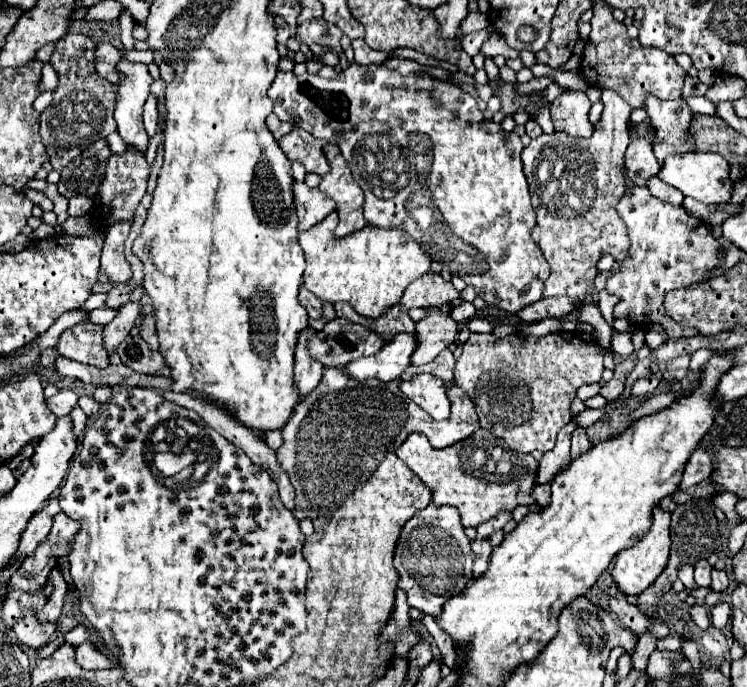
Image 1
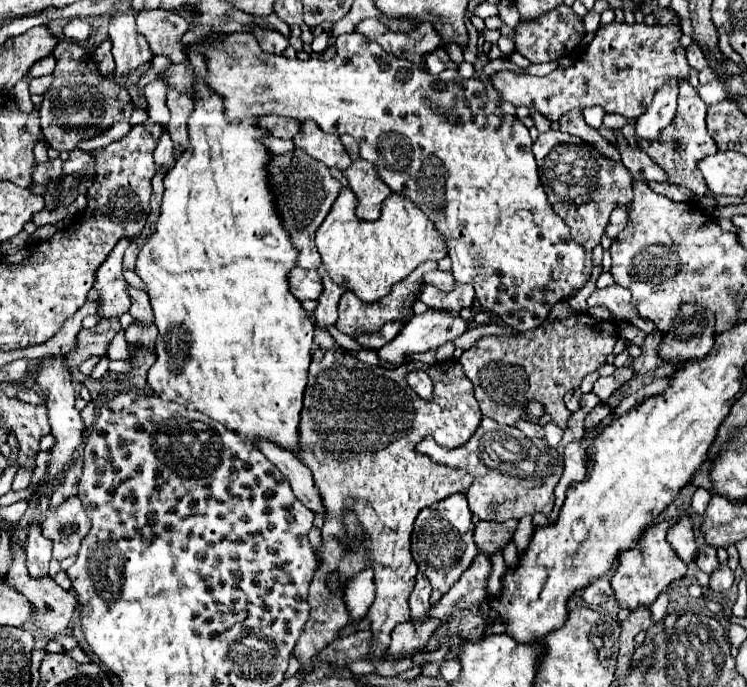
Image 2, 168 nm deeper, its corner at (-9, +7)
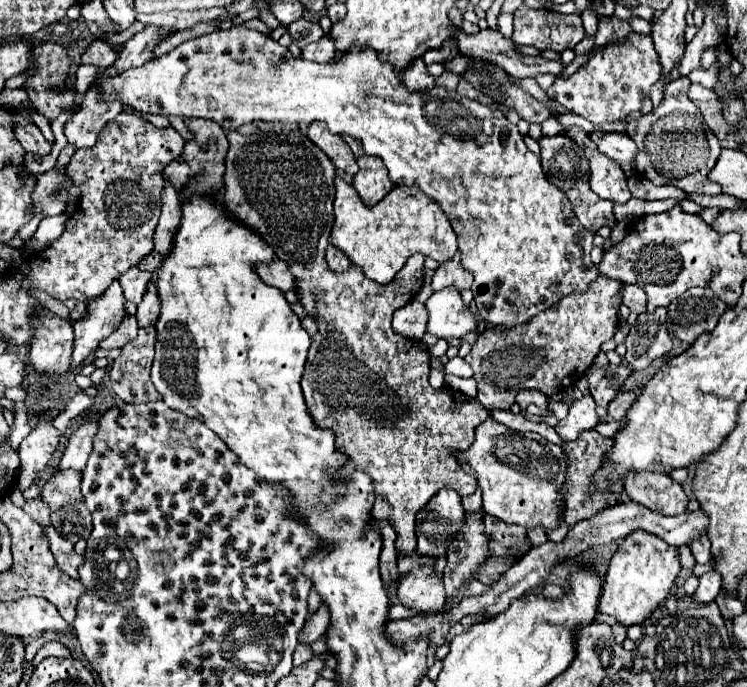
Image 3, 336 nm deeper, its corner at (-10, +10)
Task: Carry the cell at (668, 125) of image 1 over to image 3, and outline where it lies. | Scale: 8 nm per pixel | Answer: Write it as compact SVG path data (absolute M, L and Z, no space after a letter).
M686 76L676 78L674 82L670 82L670 86L666 86L666 94L658 108L654 108L648 116L642 116L640 120L628 122L626 132L638 146L636 168L640 176L658 186L674 184L690 194L720 194L720 186L708 180L708 172L718 160L722 146L704 124L698 106L688 98L688 88L690 80Z

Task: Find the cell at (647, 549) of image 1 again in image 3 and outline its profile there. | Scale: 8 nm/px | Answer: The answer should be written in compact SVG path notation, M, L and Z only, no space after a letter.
M636 530L624 538L610 560L600 596L600 612L614 616L624 626L644 622L668 598L680 572L682 564L676 546L666 544L662 538L644 530Z

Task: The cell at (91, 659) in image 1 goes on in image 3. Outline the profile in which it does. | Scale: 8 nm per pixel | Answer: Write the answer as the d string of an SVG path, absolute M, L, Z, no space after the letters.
M48 642L48 644L44 644L44 646L38 650L38 654L34 656L34 664L38 664L40 660L44 660L44 658L48 658L48 656L68 658L68 656L72 656L72 654L70 654L70 650L68 650L64 644L60 644L60 642Z

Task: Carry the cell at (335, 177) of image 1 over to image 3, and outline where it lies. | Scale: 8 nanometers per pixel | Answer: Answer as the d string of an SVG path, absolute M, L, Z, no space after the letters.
M346 136L344 140L350 144L350 148L356 156L356 162L360 166L360 172L354 174L352 184L358 190L358 194L366 206L376 206L394 188L394 184L390 182L388 170L380 158L364 154L362 144L356 138Z

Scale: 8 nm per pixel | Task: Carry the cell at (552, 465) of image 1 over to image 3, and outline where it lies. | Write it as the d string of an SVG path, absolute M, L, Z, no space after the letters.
M582 396L580 400L574 400L570 404L570 412L560 424L556 426L556 432L562 440L572 442L578 438L578 434L592 430L598 424L598 414L596 414L596 402L592 396Z

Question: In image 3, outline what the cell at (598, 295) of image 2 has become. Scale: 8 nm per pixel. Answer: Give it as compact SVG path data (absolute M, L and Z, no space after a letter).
M624 284L620 290L620 304L628 306L628 310L634 314L642 314L646 312L646 294L636 284Z

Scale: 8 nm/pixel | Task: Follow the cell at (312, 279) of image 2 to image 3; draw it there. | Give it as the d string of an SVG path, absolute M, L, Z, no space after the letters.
M274 260L272 264L260 264L256 268L256 272L260 274L260 278L266 284L276 286L282 292L296 290L296 282L294 282L294 276L290 274L290 266L286 266L286 262L282 262L282 260Z

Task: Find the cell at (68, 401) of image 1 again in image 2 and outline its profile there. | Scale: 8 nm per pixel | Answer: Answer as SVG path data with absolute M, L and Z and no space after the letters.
M23 388L17 392L16 397L26 403L40 405L45 404L45 399L33 389Z

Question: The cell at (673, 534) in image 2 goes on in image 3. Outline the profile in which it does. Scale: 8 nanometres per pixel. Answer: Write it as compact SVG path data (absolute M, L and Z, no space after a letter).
M654 472L630 474L626 478L626 494L634 502L662 516L684 514L688 508L688 496L684 488L666 474L654 474Z

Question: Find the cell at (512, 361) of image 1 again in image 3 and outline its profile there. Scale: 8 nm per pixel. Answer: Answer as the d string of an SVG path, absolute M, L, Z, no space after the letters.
M598 276L588 292L562 298L556 306L518 328L492 326L478 334L470 354L464 358L474 370L478 402L488 410L510 410L516 394L524 388L536 388L546 396L554 396L576 384L592 366L600 346L616 334L620 288L620 280Z

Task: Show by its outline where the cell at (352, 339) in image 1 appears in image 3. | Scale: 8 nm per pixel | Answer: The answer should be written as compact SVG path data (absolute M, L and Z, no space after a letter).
M418 300L408 302L406 306L402 306L402 310L394 312L394 320L392 320L392 328L394 332L412 338L412 340L422 340L424 332L426 332L426 308L424 304L420 304Z

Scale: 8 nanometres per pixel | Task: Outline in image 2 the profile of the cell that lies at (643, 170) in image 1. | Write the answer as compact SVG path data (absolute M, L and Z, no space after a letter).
M671 79L655 93L651 107L637 119L635 125L637 135L645 139L657 139L659 131L671 125L675 117L675 107L677 107L677 81Z

